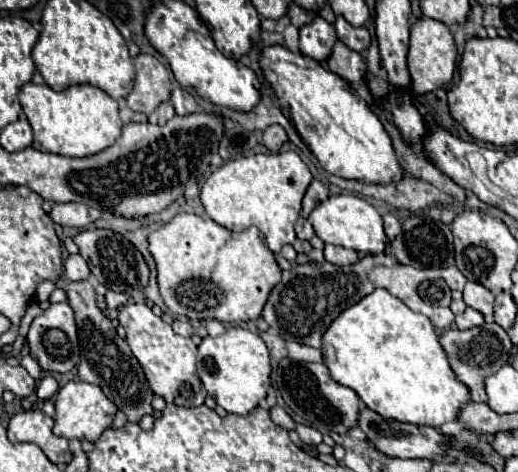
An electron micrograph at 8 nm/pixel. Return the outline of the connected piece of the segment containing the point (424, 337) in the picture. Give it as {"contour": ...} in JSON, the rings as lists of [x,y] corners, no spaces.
{"contour":[[[376,288],[372,294],[364,296],[360,302],[346,308],[336,320],[332,320],[328,332],[324,332],[322,358],[330,370],[330,376],[338,384],[352,388],[360,400],[382,418],[440,428],[444,422],[456,420],[460,408],[470,400],[468,388],[458,382],[450,370],[432,322],[426,316],[412,312],[400,298],[392,296],[384,288]]]}

